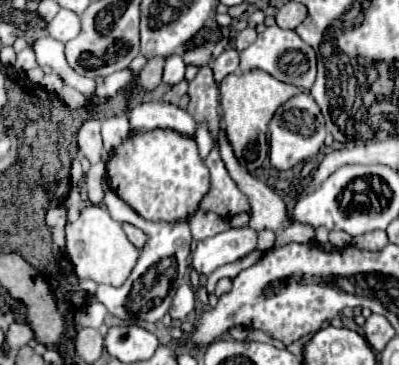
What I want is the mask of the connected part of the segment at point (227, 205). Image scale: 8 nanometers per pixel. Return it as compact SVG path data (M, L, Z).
M217 146L211 150L211 154L205 158L205 164L211 172L211 190L201 200L201 210L211 210L227 220L233 216L239 216L243 212L251 214L251 204L247 196L237 188L237 184L229 178Z

